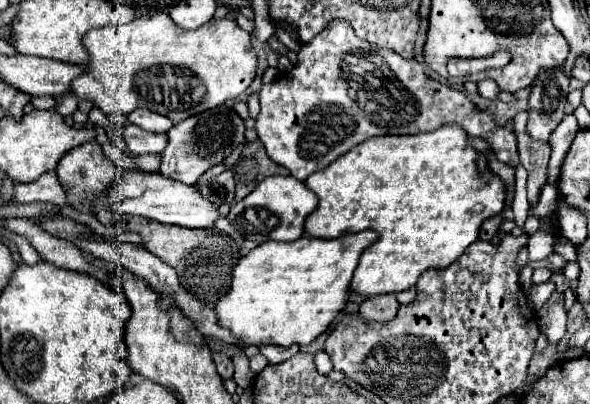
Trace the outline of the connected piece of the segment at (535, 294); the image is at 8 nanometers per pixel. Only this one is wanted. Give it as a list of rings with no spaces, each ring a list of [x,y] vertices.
[[[546,281],[544,285],[532,285],[530,293],[528,293],[528,299],[532,301],[534,309],[540,309],[544,305],[544,301],[554,293],[554,283],[552,281]]]

